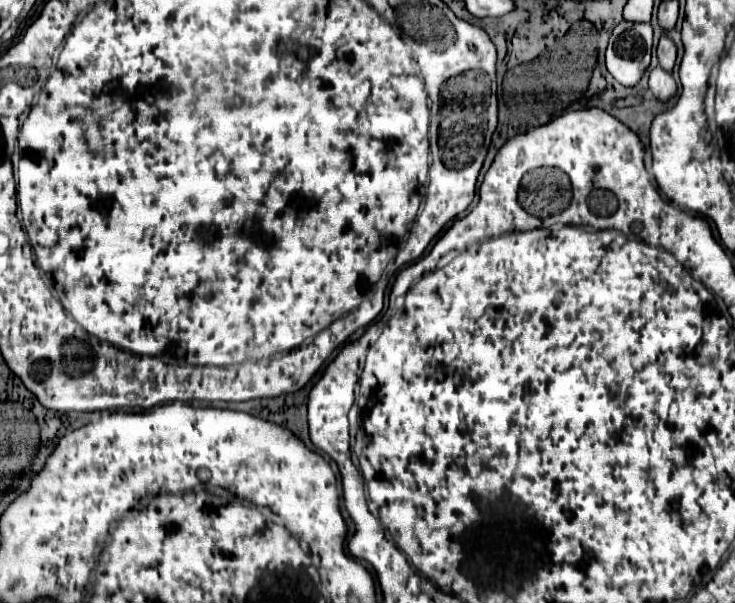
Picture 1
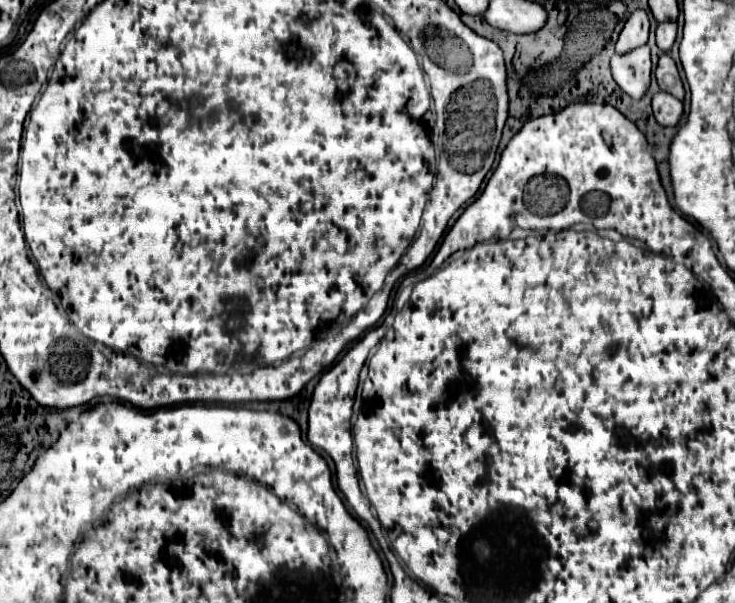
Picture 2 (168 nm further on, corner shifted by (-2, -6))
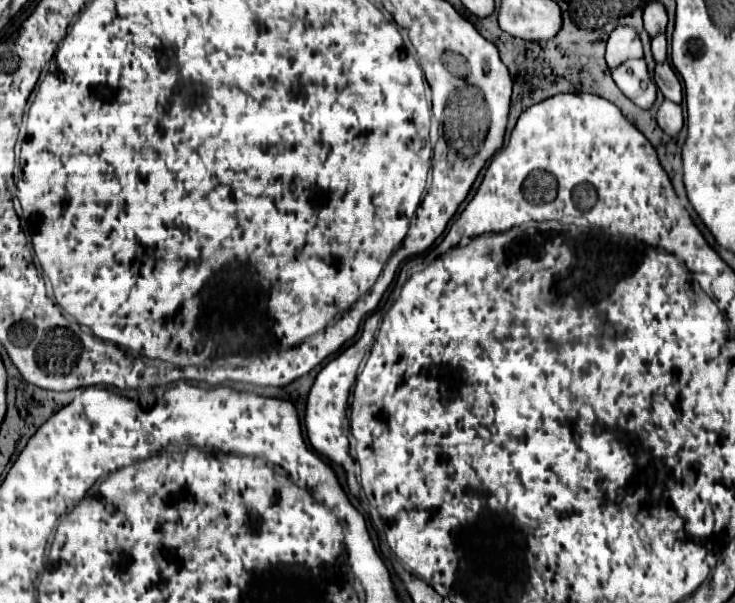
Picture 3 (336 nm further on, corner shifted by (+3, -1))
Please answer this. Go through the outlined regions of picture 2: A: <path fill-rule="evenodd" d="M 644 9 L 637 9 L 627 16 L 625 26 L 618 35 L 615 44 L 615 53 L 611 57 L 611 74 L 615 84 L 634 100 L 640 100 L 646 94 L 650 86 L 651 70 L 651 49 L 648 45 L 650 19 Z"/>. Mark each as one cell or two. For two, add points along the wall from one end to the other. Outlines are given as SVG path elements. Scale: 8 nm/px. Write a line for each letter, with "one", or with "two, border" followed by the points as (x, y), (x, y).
A: two, border (647, 43), (630, 51), (615, 54)

